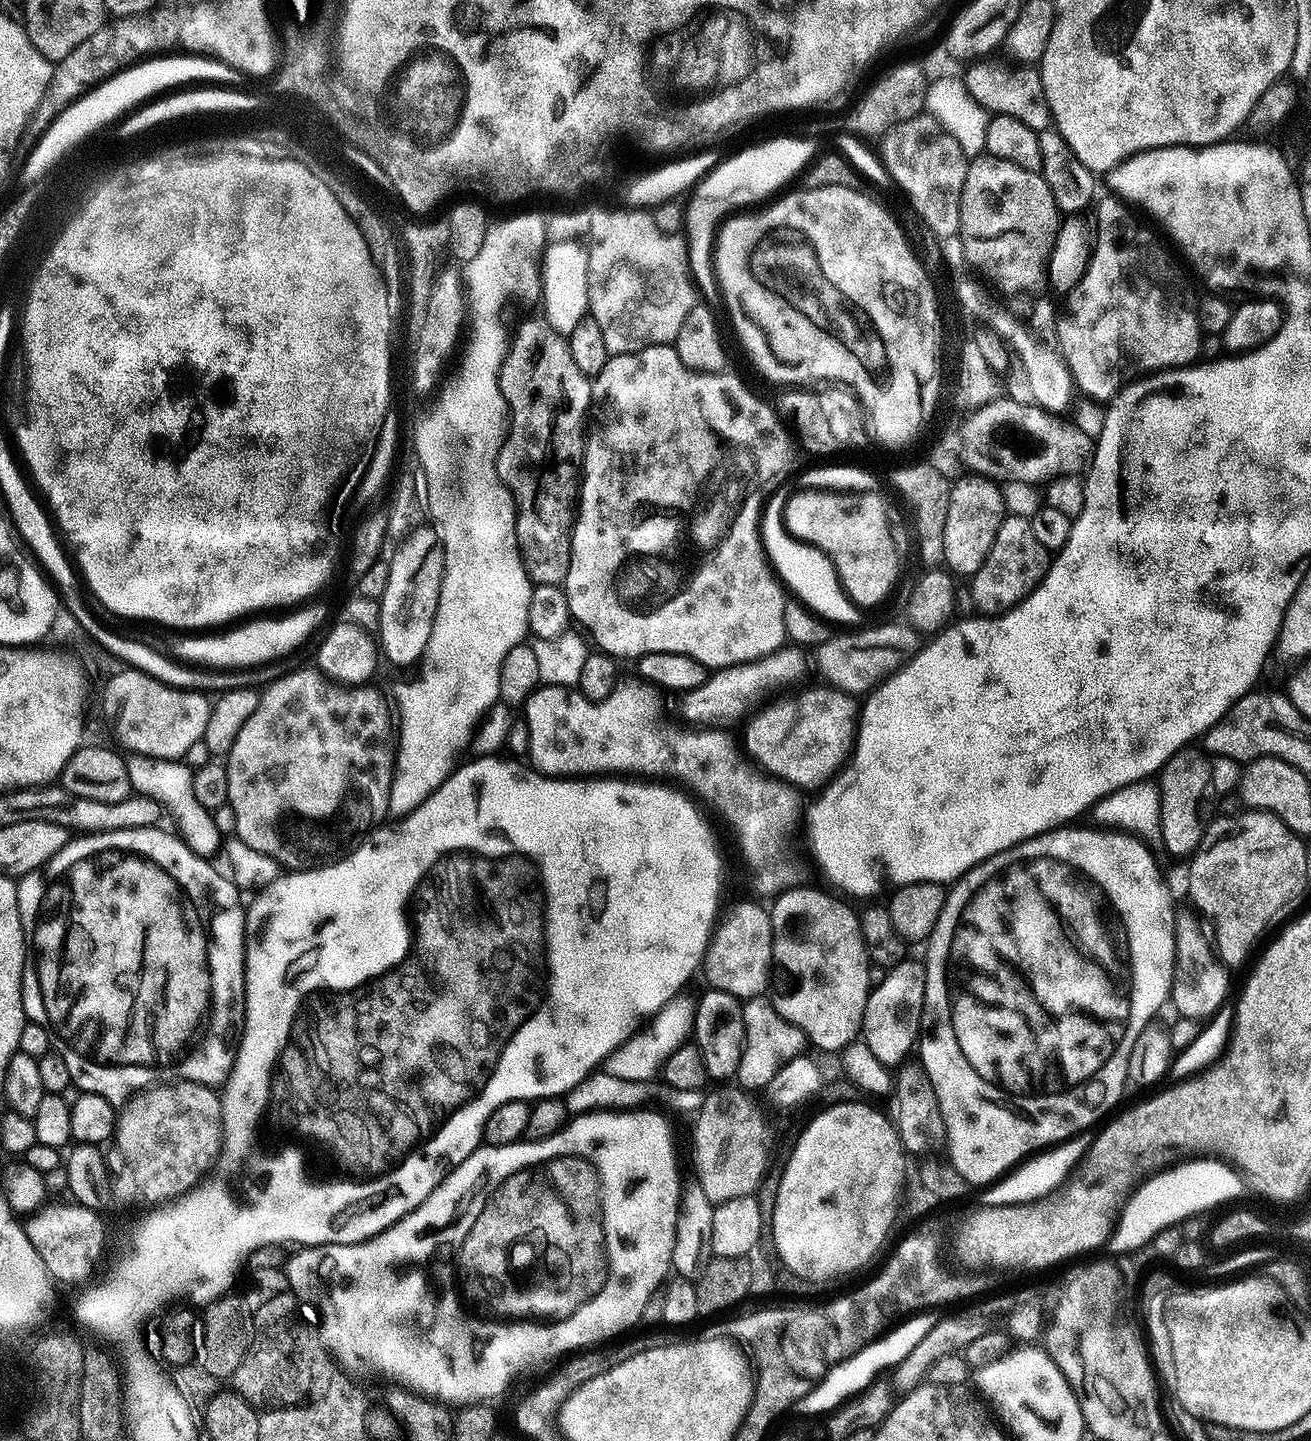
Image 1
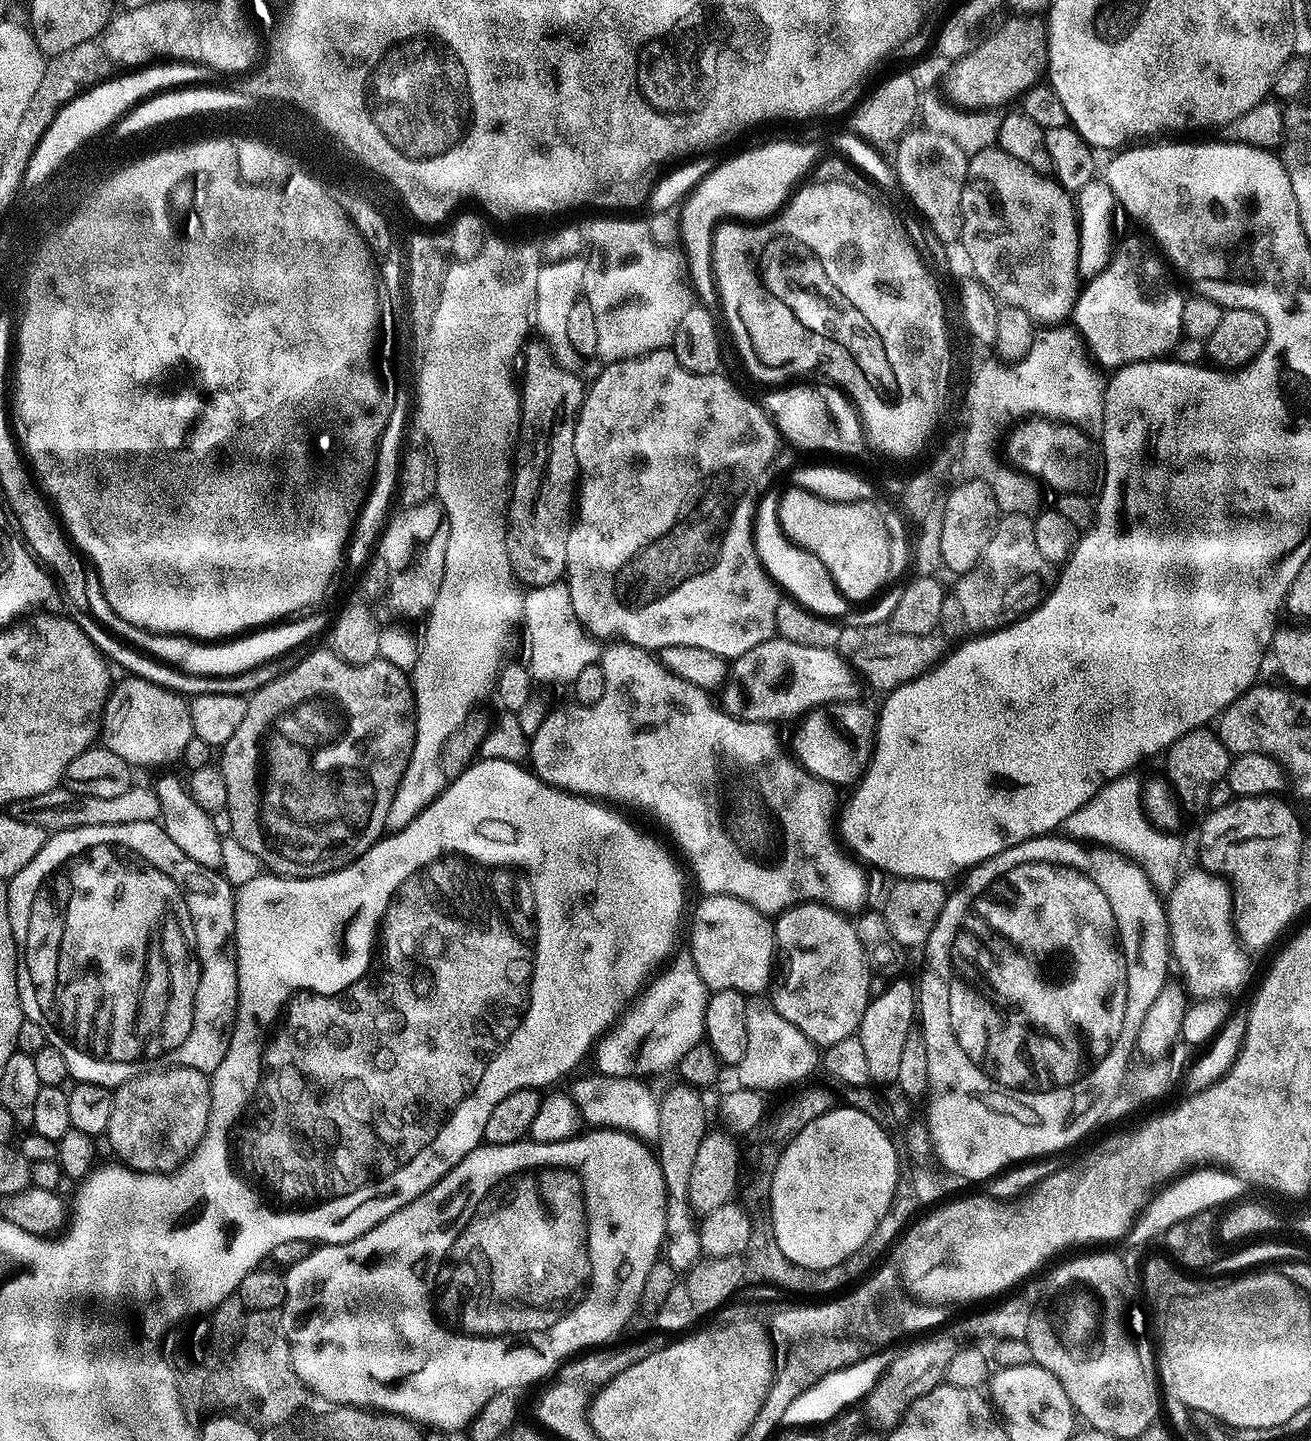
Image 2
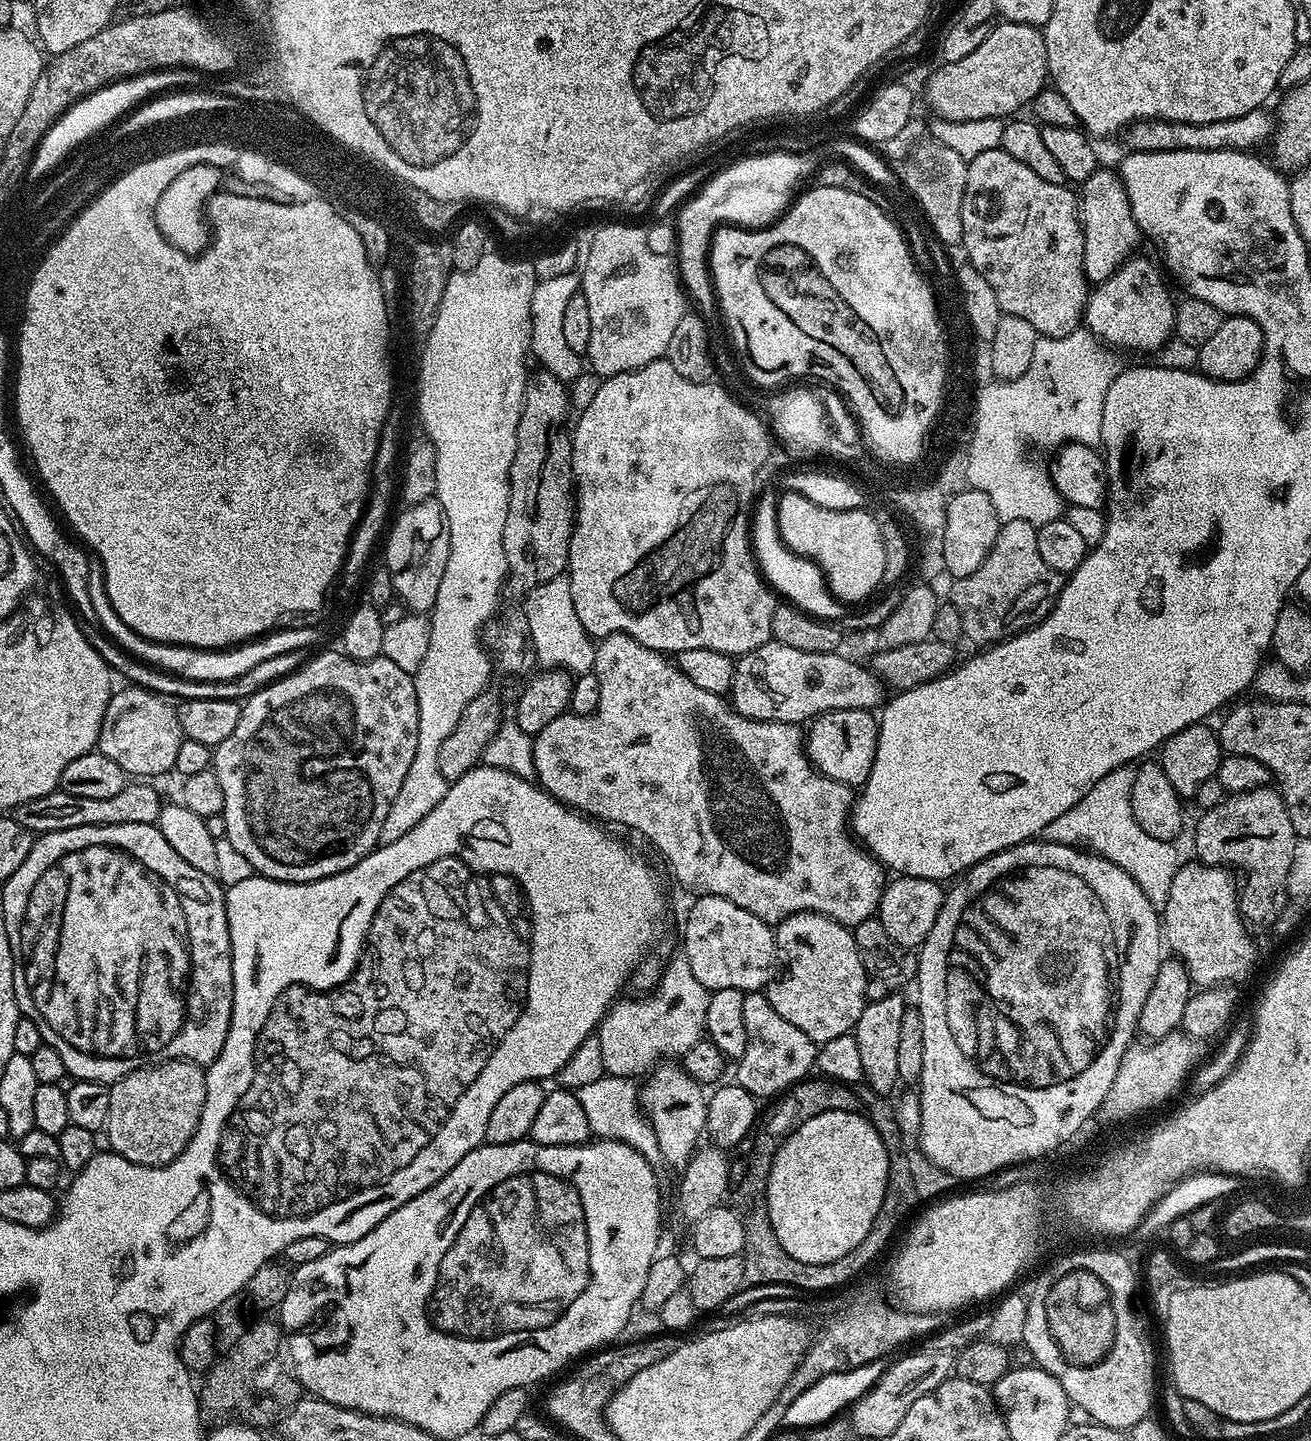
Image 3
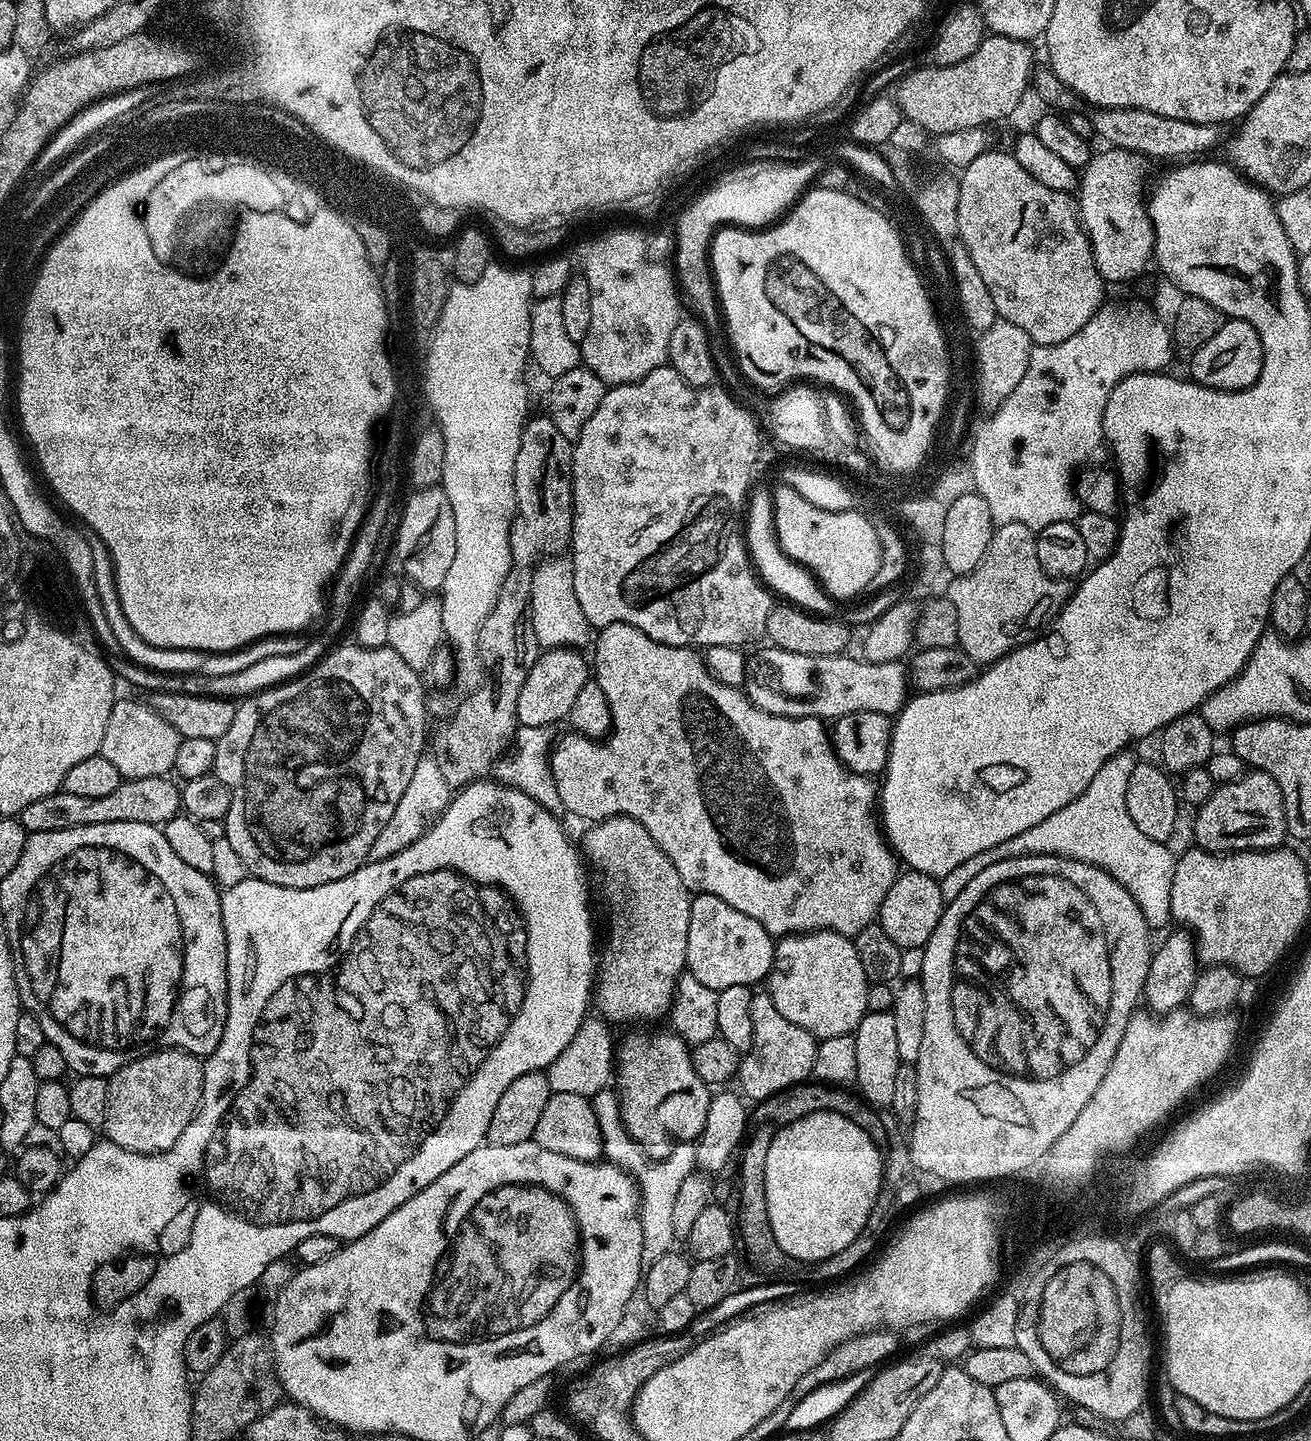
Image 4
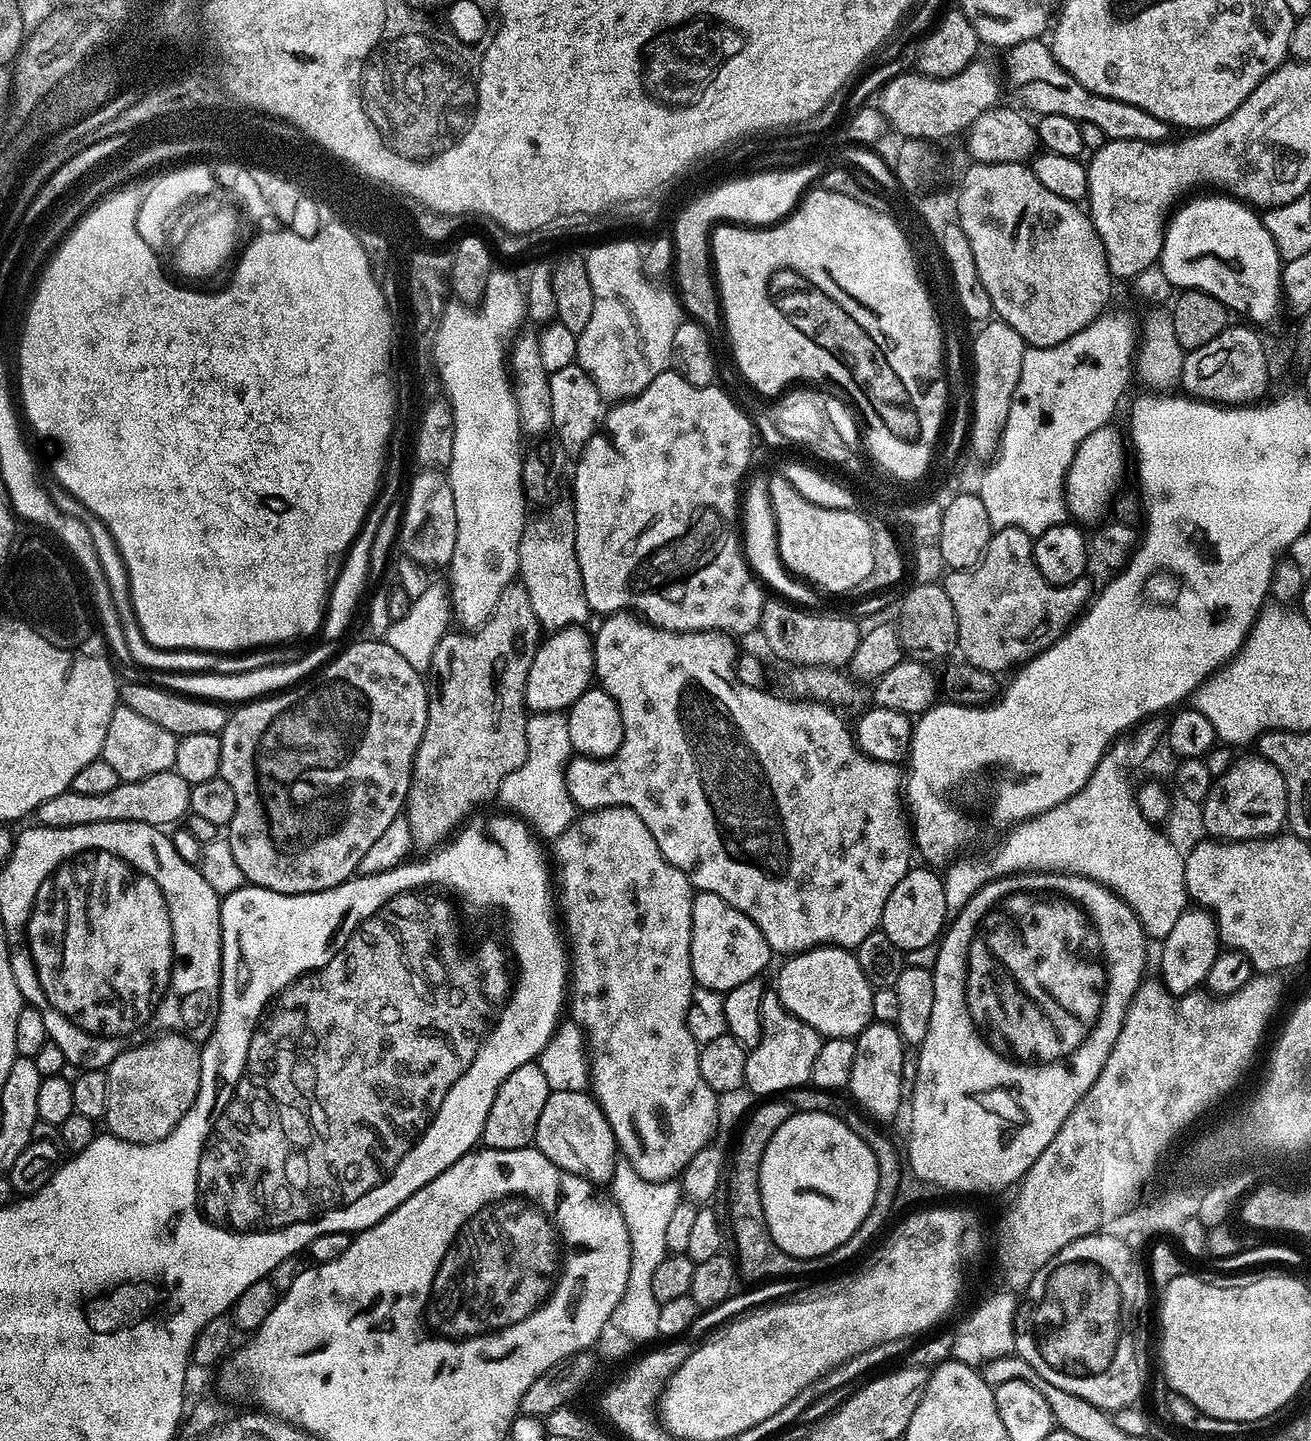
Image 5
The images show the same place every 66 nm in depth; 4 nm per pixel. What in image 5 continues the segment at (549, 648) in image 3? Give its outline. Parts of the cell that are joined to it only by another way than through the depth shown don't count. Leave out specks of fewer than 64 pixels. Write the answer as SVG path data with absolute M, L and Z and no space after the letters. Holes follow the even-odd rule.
M567 499L559 500L547 509L549 512L545 516L525 527L520 540L518 576L530 594L530 606L534 606L541 629L549 633L587 625L590 617L586 594L582 590L582 572L578 570L574 510Z

